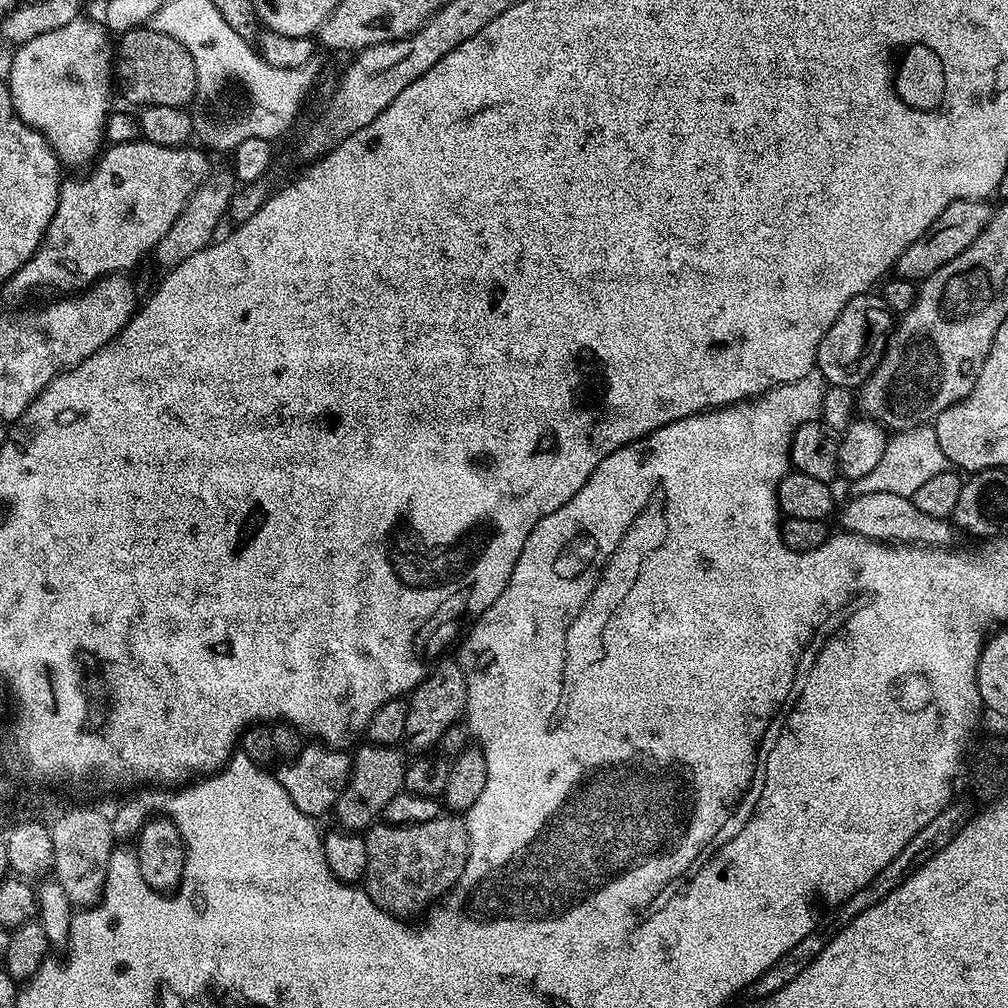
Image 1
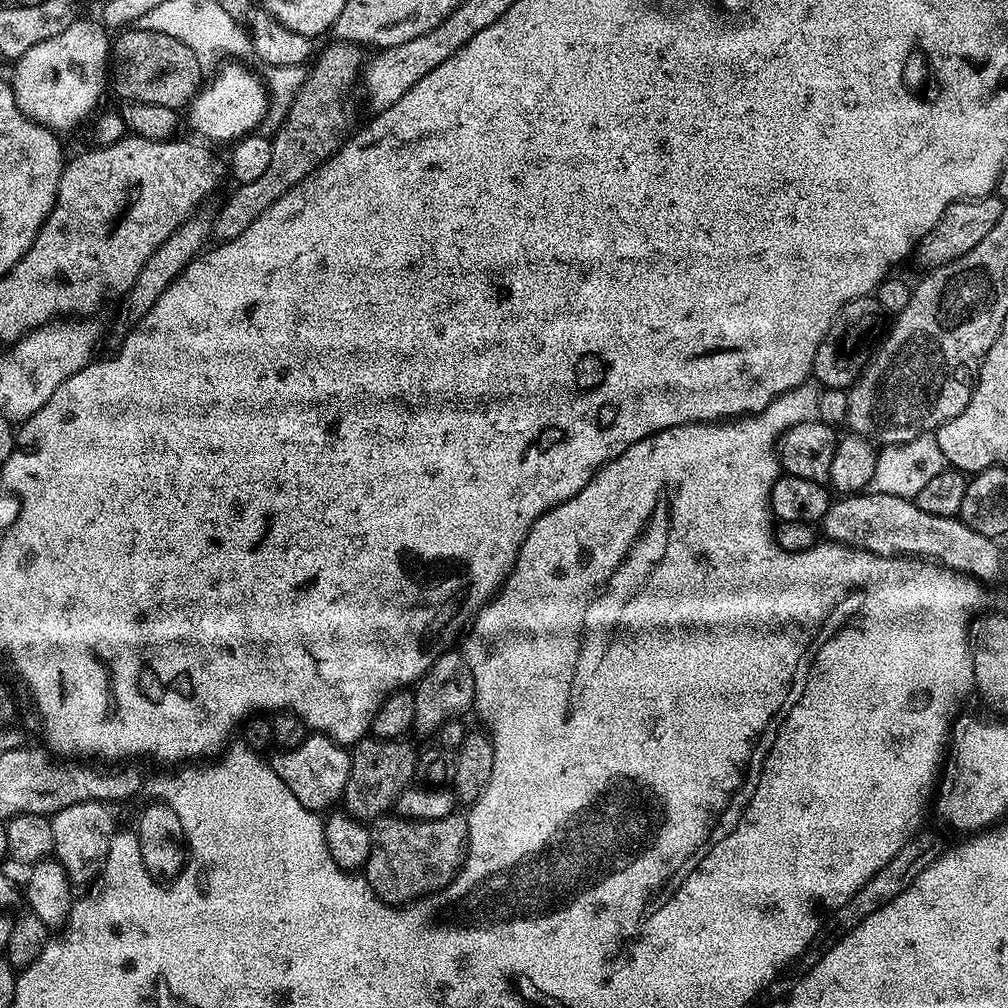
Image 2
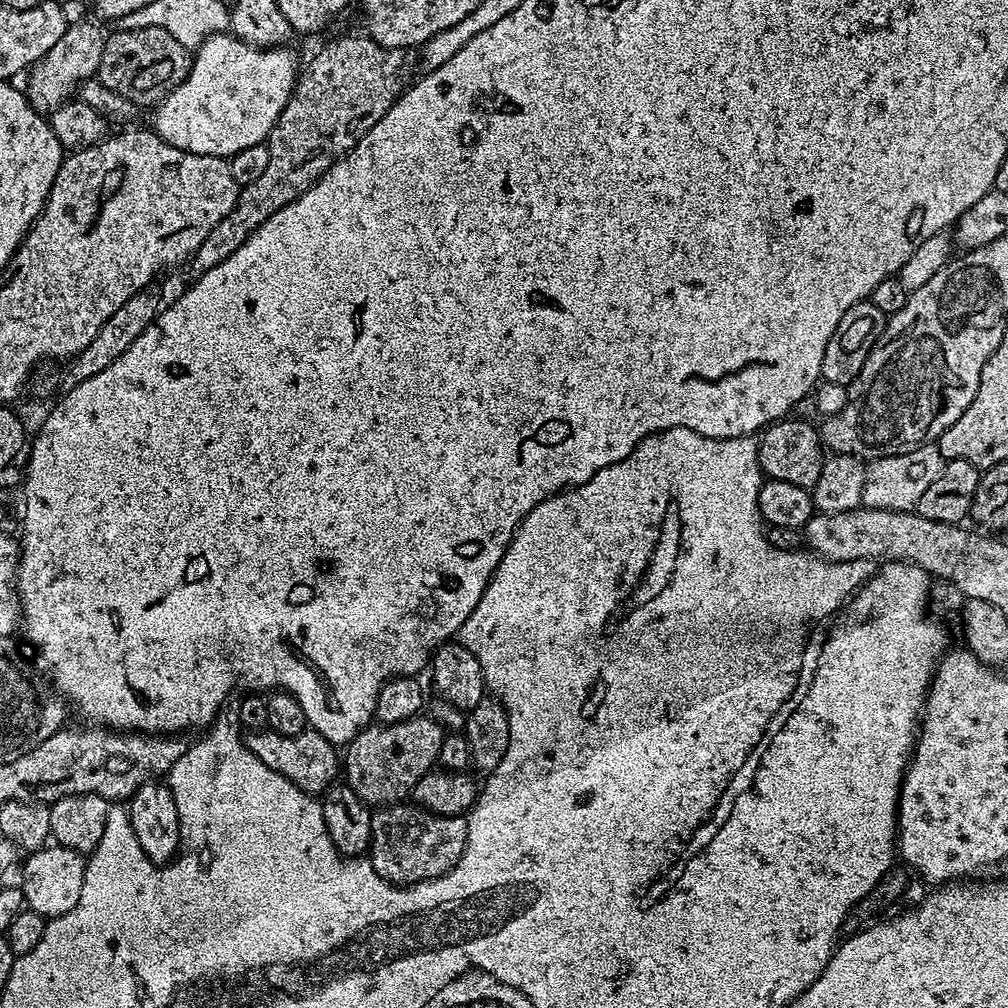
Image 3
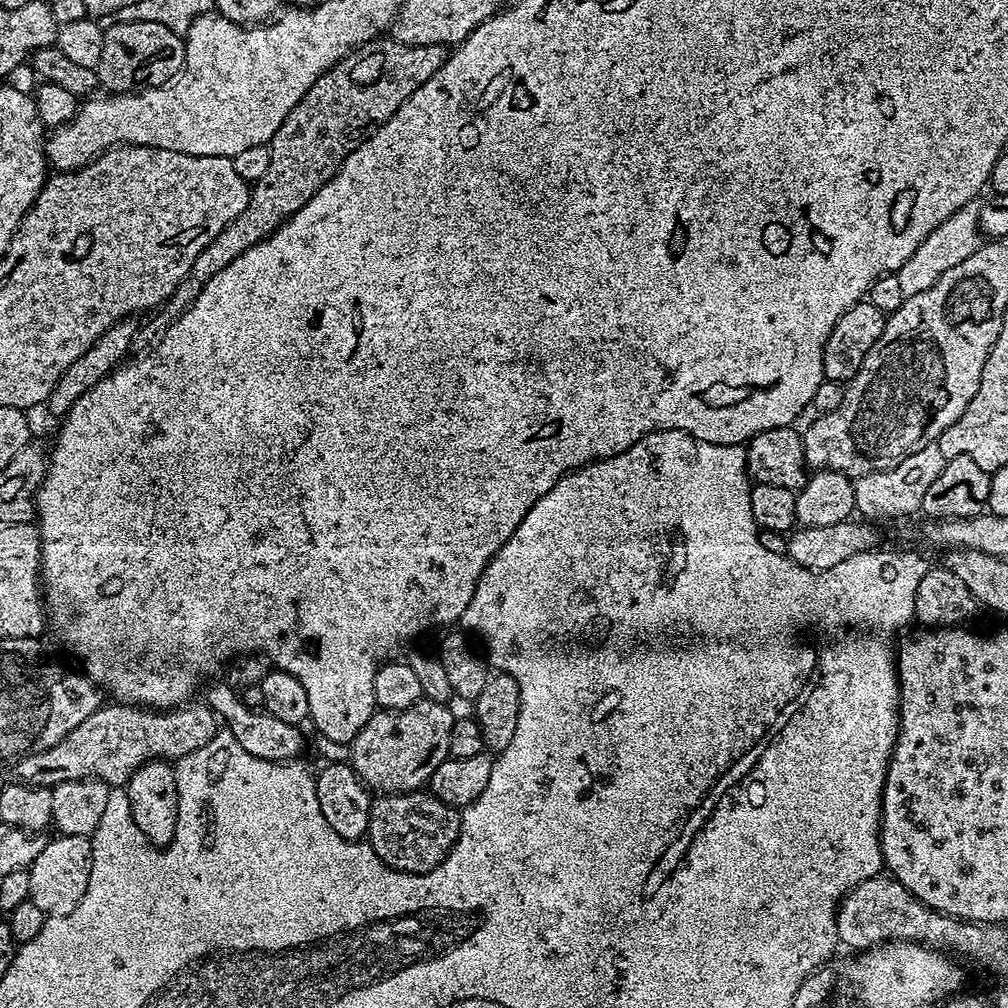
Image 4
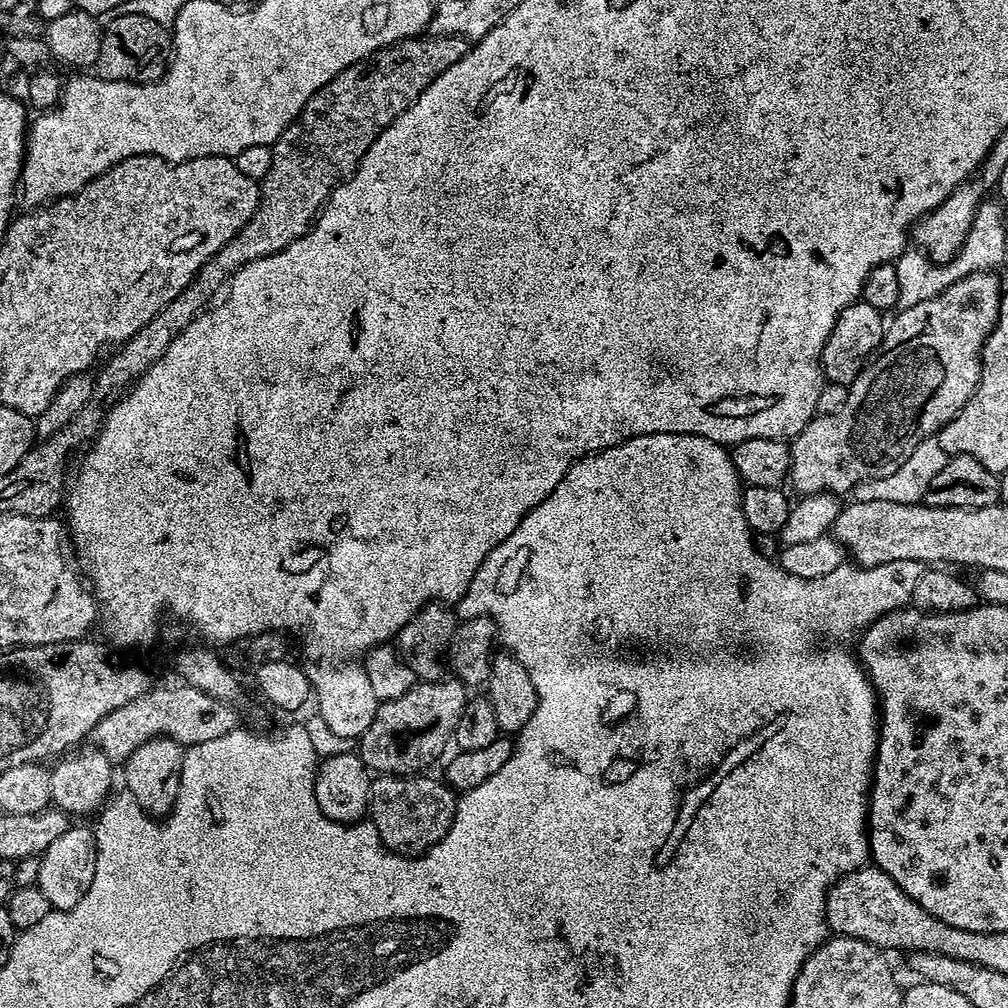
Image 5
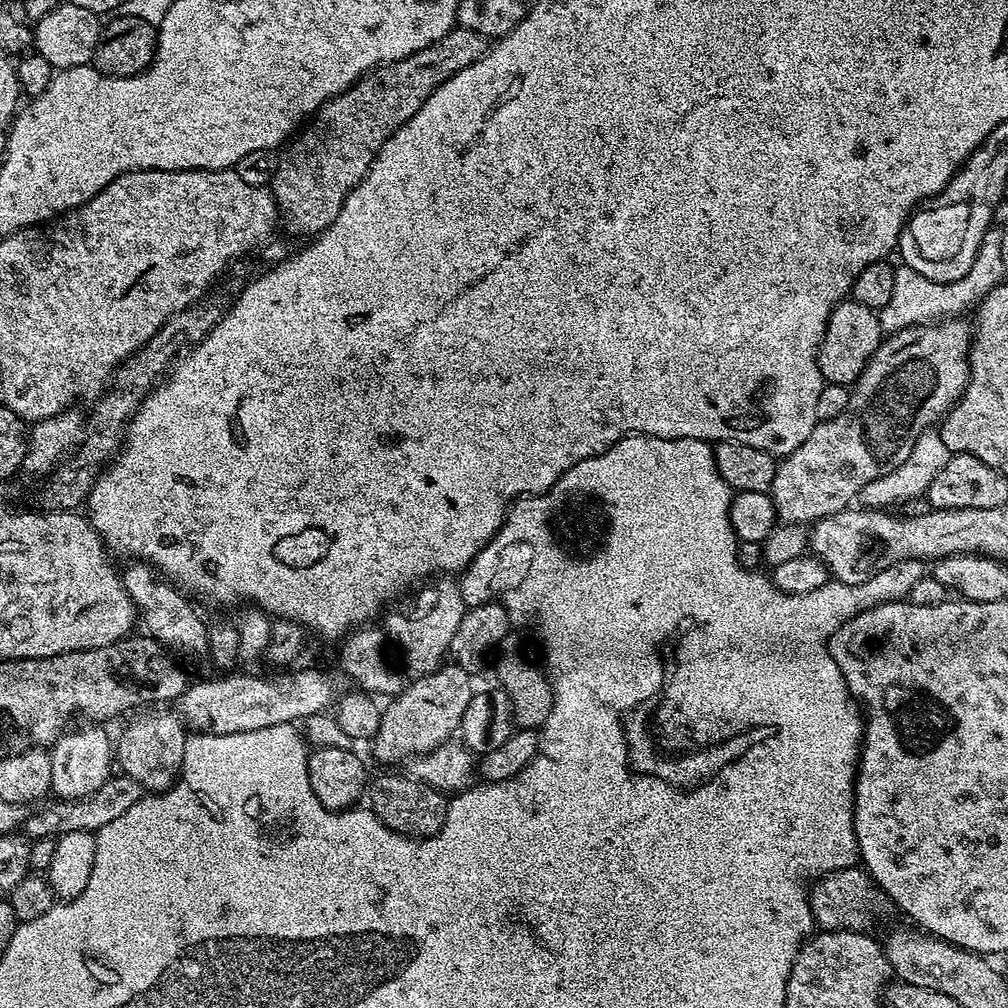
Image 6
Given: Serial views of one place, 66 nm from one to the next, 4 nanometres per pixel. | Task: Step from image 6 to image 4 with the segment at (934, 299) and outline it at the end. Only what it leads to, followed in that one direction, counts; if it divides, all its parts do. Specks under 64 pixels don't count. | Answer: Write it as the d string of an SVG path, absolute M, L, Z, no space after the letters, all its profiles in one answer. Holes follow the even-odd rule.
M979 199L972 200L966 206L962 206L950 218L946 218L940 225L924 239L922 246L906 258L906 262L894 273L898 278L898 283L902 286L902 294L905 298L914 294L922 294L922 290L930 290L950 266L958 266L970 254L974 254L982 243L982 233L980 230L980 210L982 204Z

